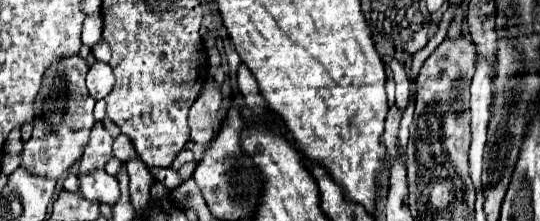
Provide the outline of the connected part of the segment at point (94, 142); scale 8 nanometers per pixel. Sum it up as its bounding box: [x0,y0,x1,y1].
[80,123,112,173]

